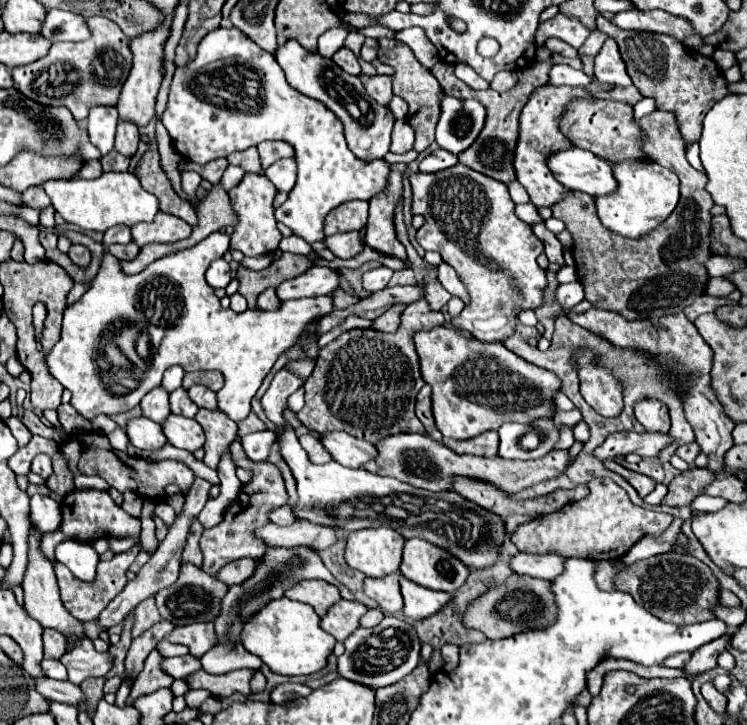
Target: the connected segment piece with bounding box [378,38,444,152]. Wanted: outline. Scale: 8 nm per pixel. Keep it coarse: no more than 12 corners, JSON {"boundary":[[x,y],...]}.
{"boundary":[[380,40],[414,128],[414,150],[434,142],[442,86],[398,40]]}

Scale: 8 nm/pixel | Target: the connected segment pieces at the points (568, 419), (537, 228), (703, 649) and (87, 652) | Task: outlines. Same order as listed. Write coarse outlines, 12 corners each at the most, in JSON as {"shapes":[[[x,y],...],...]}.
{"shapes":[[[578,408],[554,416],[559,431],[564,426],[576,426],[582,420]],[[544,224],[534,234],[544,242],[544,252],[554,264],[566,266],[562,244]],[[730,634],[700,646],[684,666],[690,676],[716,668]],[[78,640],[60,662],[68,682],[104,676],[112,658],[96,652],[92,640]]]}

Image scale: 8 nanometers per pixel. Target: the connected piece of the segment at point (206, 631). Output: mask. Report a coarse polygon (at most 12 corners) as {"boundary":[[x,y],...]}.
{"boundary":[[212,622],[174,628],[174,644],[202,656],[216,644]]}

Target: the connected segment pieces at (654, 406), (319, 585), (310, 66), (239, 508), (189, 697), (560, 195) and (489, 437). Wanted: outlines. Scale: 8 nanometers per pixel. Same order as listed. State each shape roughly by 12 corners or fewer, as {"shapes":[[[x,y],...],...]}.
{"shapes":[[[652,398],[634,406],[646,432],[668,434],[668,408]],[[304,580],[286,598],[310,604],[320,616],[342,600],[334,584]],[[298,40],[276,60],[290,86],[342,120],[362,160],[390,150],[394,116],[358,76]],[[232,442],[232,460],[252,480],[204,530],[202,570],[216,574],[238,558],[260,558],[254,532],[288,504],[280,468],[252,462]],[[190,690],[184,694],[188,708],[198,708],[212,694],[204,690]],[[544,84],[520,114],[514,156],[518,182],[538,208],[572,190],[548,168],[574,148],[560,120],[586,88]],[[498,432],[442,440],[456,454],[498,456]]]}

